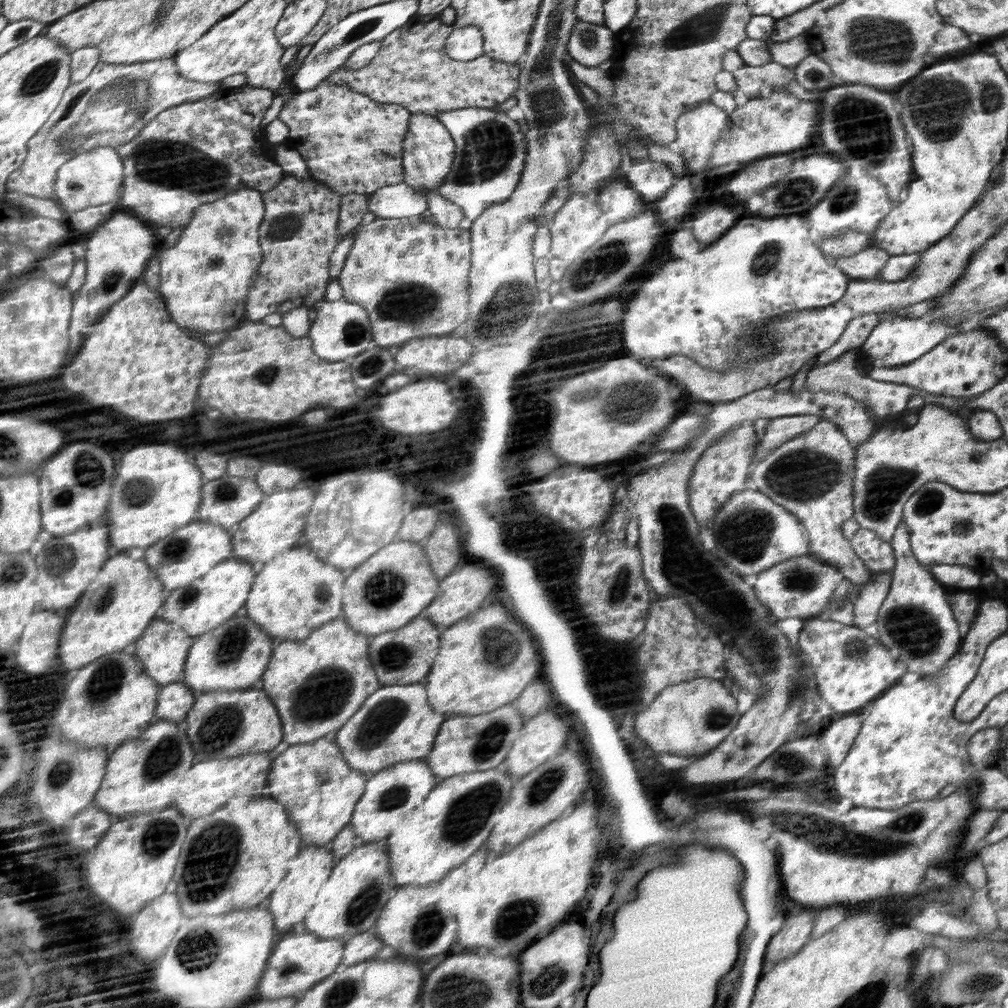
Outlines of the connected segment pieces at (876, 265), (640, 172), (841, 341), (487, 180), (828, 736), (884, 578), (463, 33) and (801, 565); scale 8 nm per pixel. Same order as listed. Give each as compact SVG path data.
M869 245L855 255L836 257L836 259L832 258L831 260L850 275L852 280L874 281L880 277L884 264L889 258L890 254L886 250Z
M633 160L631 168L626 174L626 182L637 190L642 198L650 200L648 204L654 204L652 200L660 199L666 191L670 190L676 178L668 164L647 160Z
M862 313L858 315L854 320L850 321L848 328L837 340L837 344L818 355L814 366L817 367L818 365L834 361L844 355L846 351L852 349L852 347L860 347L866 340L867 335L876 327L878 321L880 321L880 316L877 313Z
M468 106L438 113L436 116L449 129L456 143L456 160L449 176L434 194L458 204L464 212L465 222L475 221L488 206L506 200L518 186L524 168L524 134L520 126L496 107Z
M848 714L839 717L835 717L827 722L824 730L824 734L820 734L820 738L824 736L824 744L826 744L825 750L829 753L830 766L833 768L842 765L845 762L846 754L849 754L850 748L852 748L854 742L857 740L858 733L861 732L862 723L860 722L856 714Z
M891 571L876 576L874 582L867 585L858 593L858 599L854 601L852 614L854 621L852 626L867 629L877 619L878 613L883 611L885 603L889 599L892 582Z
M478 26L454 27L446 42L450 58L471 61L484 55L484 38Z
M814 554L790 558L784 562L774 565L768 570L757 574L754 590L761 600L762 606L768 608L770 614L782 618L818 617L829 604L830 598L834 596L834 590L842 585L844 572L834 563L819 560Z

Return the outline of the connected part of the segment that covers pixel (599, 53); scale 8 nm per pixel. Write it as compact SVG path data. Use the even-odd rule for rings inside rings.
M577 21L570 32L570 58L589 68L612 59L617 47L617 32L600 24Z

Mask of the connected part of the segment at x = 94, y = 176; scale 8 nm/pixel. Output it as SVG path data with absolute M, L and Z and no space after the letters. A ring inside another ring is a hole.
M100 147L78 155L60 169L54 199L62 204L62 208L68 212L70 219L80 210L116 202L118 196L122 196L125 180L125 158L122 158L118 148Z

